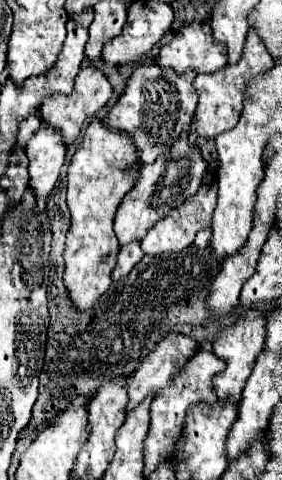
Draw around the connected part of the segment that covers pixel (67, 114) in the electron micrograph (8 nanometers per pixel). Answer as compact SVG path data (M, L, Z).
M82 62L80 74L76 74L76 82L74 82L72 94L56 94L56 98L50 98L50 102L42 102L40 118L44 122L48 122L50 126L58 128L62 132L62 136L64 136L64 142L70 144L70 142L74 142L78 138L86 116L88 114L96 114L110 98L112 98L112 86L106 80L104 72L94 68L92 64Z

